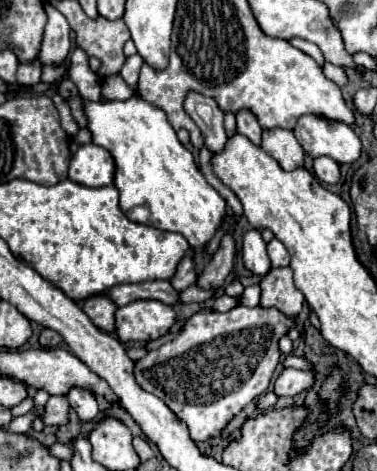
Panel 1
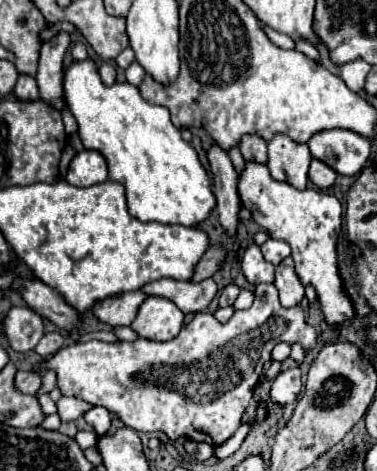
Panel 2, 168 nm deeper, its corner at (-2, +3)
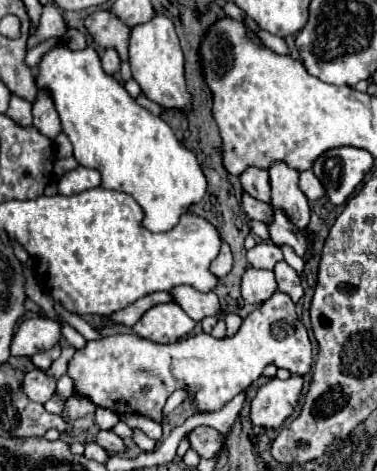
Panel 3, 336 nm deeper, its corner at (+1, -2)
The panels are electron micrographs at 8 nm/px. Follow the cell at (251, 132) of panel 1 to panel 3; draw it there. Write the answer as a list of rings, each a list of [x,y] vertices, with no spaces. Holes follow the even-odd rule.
[[[247,167],[247,171],[243,171],[243,175],[241,175],[241,185],[255,199],[259,199],[263,203],[271,201],[269,175],[261,167]]]

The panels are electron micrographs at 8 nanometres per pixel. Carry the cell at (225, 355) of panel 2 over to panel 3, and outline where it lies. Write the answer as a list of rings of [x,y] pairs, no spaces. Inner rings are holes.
[[[275,293],[271,299],[263,301],[257,305],[255,311],[251,311],[239,331],[233,337],[223,337],[215,339],[211,333],[197,333],[197,335],[187,335],[175,343],[169,345],[159,345],[149,339],[137,337],[137,335],[113,335],[113,337],[103,337],[99,341],[87,341],[83,349],[77,349],[73,359],[69,361],[67,375],[75,383],[75,393],[81,397],[87,397],[93,401],[97,407],[111,409],[119,415],[143,415],[147,419],[153,419],[157,423],[165,421],[163,407],[165,401],[171,397],[173,391],[185,389],[187,395],[191,397],[195,409],[199,413],[209,413],[209,411],[219,411],[223,409],[237,393],[247,389],[265,369],[265,365],[275,363],[277,367],[289,369],[293,375],[305,375],[311,369],[311,341],[305,325],[299,321],[295,303],[291,301],[289,295],[285,293]]]

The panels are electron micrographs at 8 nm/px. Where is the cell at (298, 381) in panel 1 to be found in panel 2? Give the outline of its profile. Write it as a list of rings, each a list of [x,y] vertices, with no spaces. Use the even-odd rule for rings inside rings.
[[[294,366],[294,368],[288,368],[286,372],[280,372],[274,382],[272,382],[272,388],[270,388],[270,400],[280,404],[280,406],[286,406],[286,404],[292,404],[298,394],[300,394],[300,388],[302,388],[302,382],[300,382],[300,368]]]

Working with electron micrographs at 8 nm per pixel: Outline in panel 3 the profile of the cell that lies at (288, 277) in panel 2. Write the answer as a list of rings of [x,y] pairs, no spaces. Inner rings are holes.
[[[279,261],[273,271],[277,277],[277,291],[289,295],[297,303],[303,297],[303,287],[301,287],[301,279],[295,273],[295,269],[289,267],[285,261]]]

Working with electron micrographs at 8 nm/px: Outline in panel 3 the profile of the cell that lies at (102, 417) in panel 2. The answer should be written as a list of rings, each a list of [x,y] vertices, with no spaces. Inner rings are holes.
[[[99,429],[99,433],[97,433],[97,443],[99,443],[105,451],[109,451],[109,453],[119,453],[119,451],[125,449],[123,439],[117,437],[117,435],[115,435],[113,431],[109,431],[109,429]]]

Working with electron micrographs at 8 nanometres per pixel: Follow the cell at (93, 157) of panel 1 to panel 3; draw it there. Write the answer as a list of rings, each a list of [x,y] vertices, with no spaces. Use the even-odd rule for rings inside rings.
[[[79,165],[77,169],[73,169],[61,177],[59,193],[61,195],[73,195],[73,193],[81,193],[81,191],[87,191],[87,189],[99,187],[99,185],[101,185],[99,171]]]

